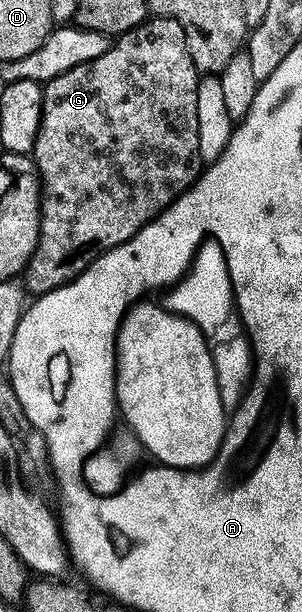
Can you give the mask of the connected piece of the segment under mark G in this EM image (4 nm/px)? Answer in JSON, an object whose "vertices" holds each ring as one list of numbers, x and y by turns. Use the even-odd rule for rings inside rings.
{"vertices":[[152,16,134,31,117,37,106,54,102,54,88,63,83,63,81,66,74,66,74,70,66,70,66,74,58,74,58,78,47,81,43,85,42,122,38,130,38,138,30,153,42,185,40,190,40,233,34,254,22,273,22,283,33,297,44,296,47,292,54,292,58,288,63,288,65,284,71,284,76,277,81,276,96,261,97,256,102,256,110,249,134,238,134,234,138,234,138,230,145,228,153,218,160,215,165,208,169,208,199,177,202,171,198,146,198,86,201,77,201,73,197,72,194,62,190,58,184,27,177,20]]}

